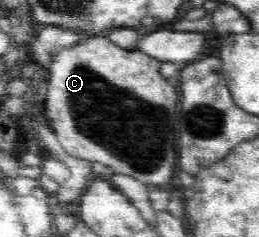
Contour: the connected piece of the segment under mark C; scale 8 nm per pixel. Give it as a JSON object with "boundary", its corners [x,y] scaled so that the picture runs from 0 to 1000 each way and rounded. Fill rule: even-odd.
{"boundary":[[[355,152],[305,173],[274,203],[236,207],[201,236],[185,278],[193,329],[162,481],[216,565],[236,624],[282,667],[382,684],[421,700],[440,734],[506,743],[544,776],[629,785],[676,734],[676,464],[683,380],[618,316],[622,253],[560,219],[490,211],[452,194],[413,156]]]}

